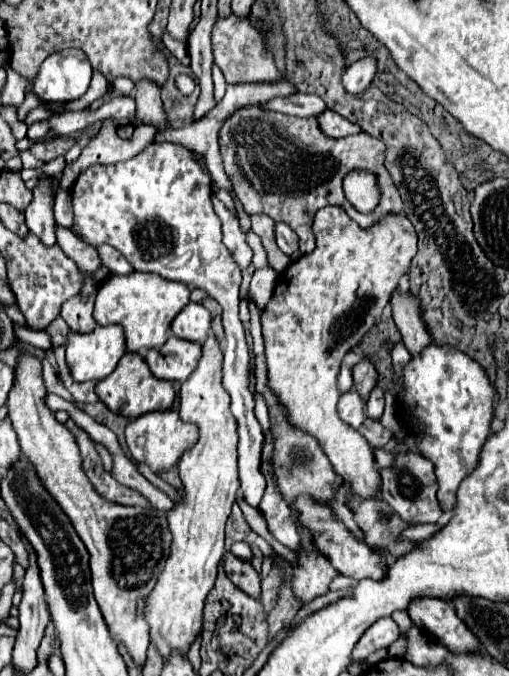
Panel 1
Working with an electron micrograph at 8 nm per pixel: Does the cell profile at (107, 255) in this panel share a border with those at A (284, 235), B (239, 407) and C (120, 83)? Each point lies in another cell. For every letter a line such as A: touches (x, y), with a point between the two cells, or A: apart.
A: apart
B: touches (119, 252)
C: apart

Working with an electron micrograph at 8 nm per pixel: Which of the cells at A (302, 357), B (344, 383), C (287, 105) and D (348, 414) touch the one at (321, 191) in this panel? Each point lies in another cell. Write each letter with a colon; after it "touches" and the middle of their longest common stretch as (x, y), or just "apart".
A: touches (349, 218)
B: apart
C: touches (289, 114)
D: apart

